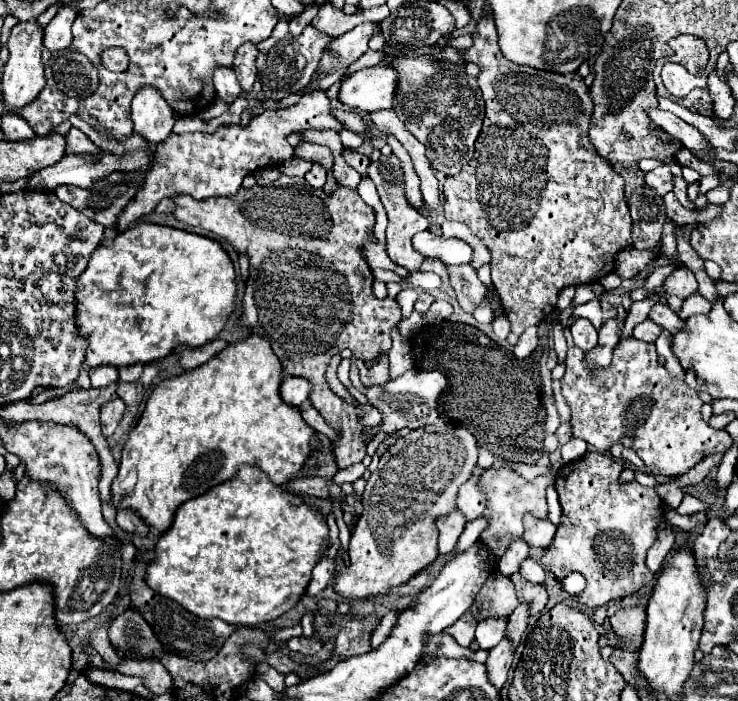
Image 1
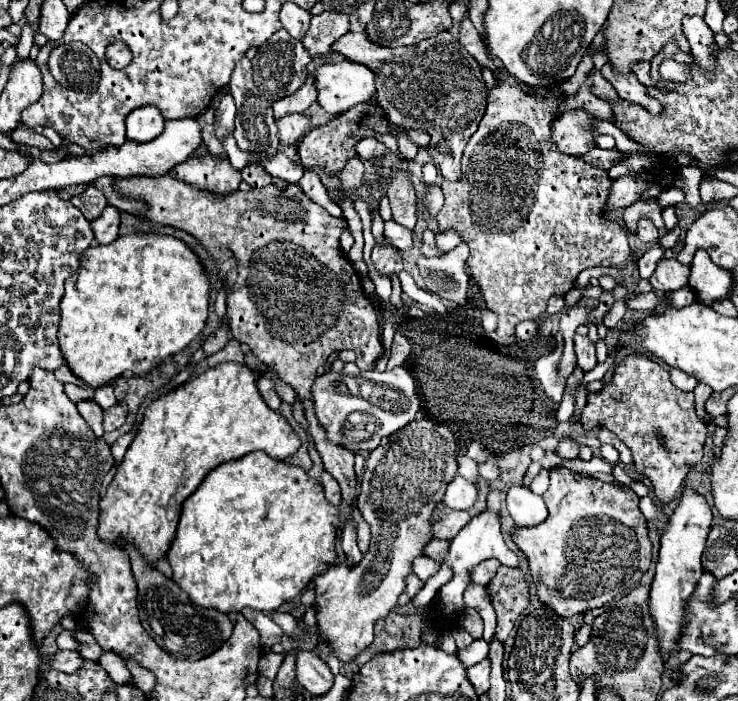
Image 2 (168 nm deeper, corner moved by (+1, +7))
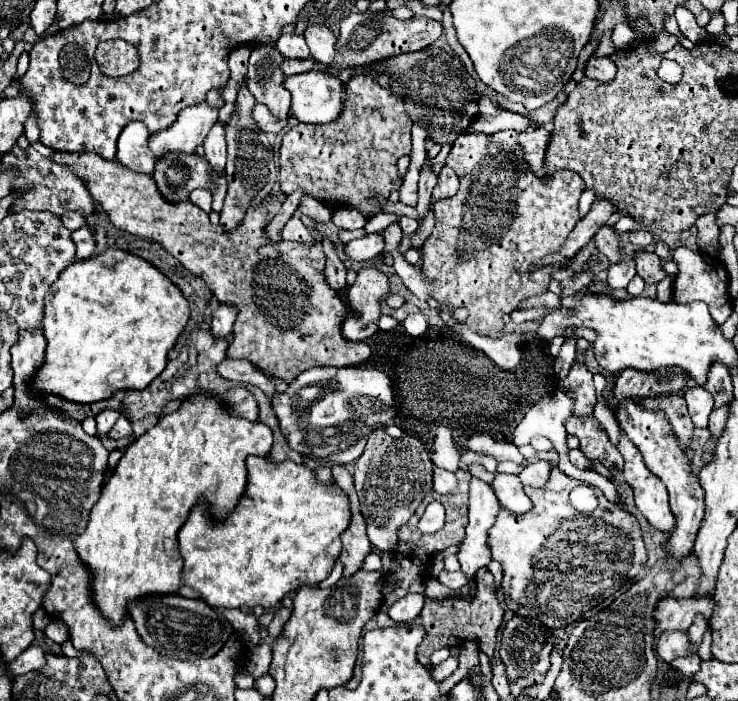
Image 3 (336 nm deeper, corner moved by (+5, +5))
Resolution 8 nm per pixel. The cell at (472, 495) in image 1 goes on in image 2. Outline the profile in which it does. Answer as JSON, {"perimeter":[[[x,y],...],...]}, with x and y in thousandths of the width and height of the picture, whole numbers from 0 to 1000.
{"perimeter":[[[622,650],[622,676],[633,685],[649,685],[649,662],[644,656],[638,656],[636,650]]]}

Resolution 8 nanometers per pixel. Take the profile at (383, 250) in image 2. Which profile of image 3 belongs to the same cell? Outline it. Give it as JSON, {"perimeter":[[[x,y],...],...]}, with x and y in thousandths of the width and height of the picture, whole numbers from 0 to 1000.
{"perimeter":[[[508,379],[492,382],[484,391],[481,405],[470,414],[470,437],[476,437],[476,448],[470,448],[470,454],[465,456],[465,465],[462,465],[465,479],[473,485],[497,485],[500,479],[505,479],[511,474],[511,456],[516,451],[514,431],[516,431],[516,422],[524,422],[524,419],[527,419],[524,394]]]}

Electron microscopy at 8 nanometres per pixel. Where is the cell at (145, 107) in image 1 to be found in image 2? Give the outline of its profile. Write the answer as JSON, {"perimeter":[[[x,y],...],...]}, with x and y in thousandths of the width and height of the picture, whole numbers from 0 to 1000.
{"perimeter":[[[194,151],[194,154],[183,154],[175,165],[172,165],[172,197],[194,203],[194,200],[207,200],[221,188],[221,165],[213,154],[207,151]]]}

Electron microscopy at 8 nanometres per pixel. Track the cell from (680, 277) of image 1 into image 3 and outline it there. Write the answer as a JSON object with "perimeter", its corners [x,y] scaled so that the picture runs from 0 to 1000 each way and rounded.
{"perimeter":[[[863,357],[863,359],[858,362],[858,368],[860,368],[863,391],[874,399],[874,405],[890,405],[893,399],[901,397],[896,371],[893,371],[890,362],[877,359],[877,357]]]}

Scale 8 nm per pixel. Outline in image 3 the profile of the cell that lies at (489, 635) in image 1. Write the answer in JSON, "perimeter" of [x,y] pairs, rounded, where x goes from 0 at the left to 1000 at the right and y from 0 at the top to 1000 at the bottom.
{"perimeter":[[[606,939],[603,944],[598,944],[595,950],[584,950],[584,967],[589,970],[589,973],[598,973],[598,970],[603,970],[614,956],[619,953],[619,939]]]}

